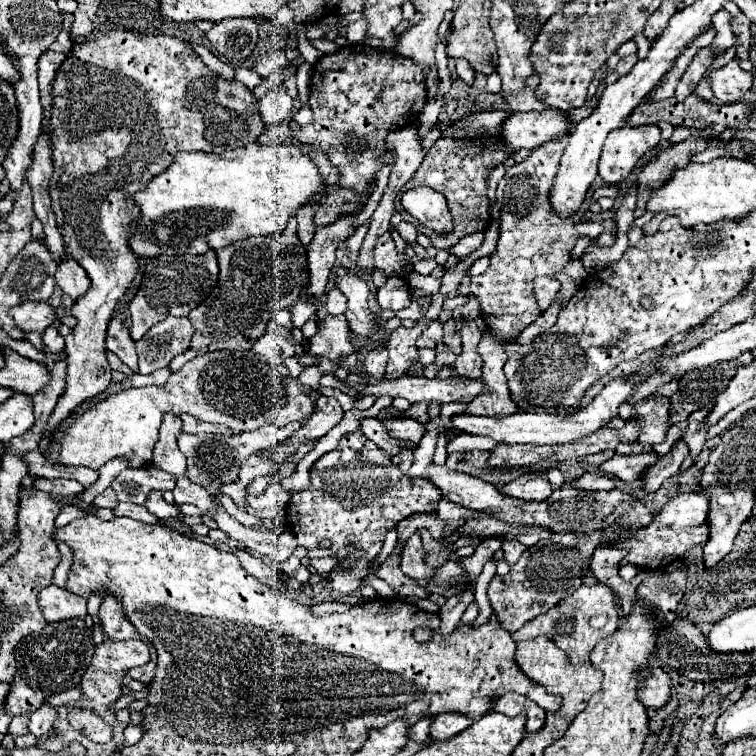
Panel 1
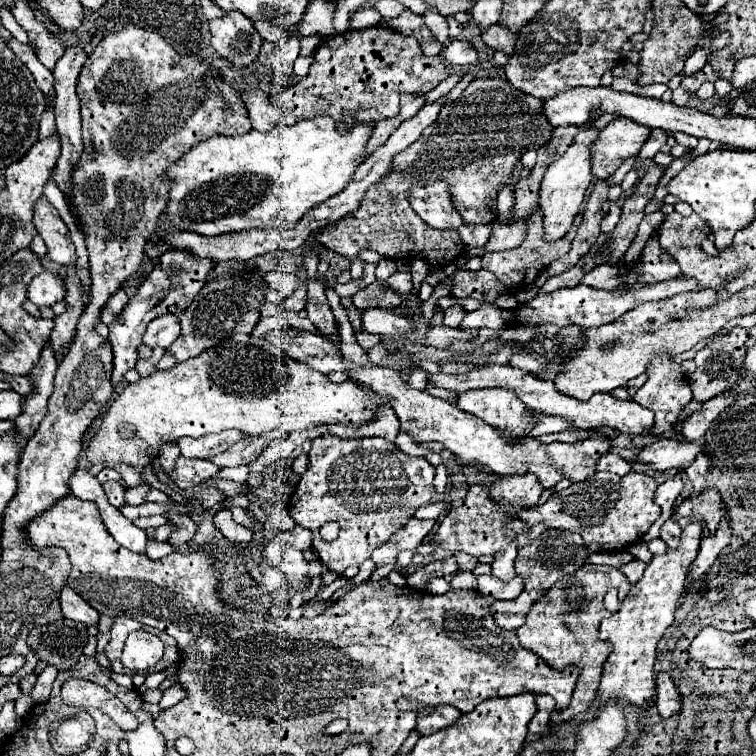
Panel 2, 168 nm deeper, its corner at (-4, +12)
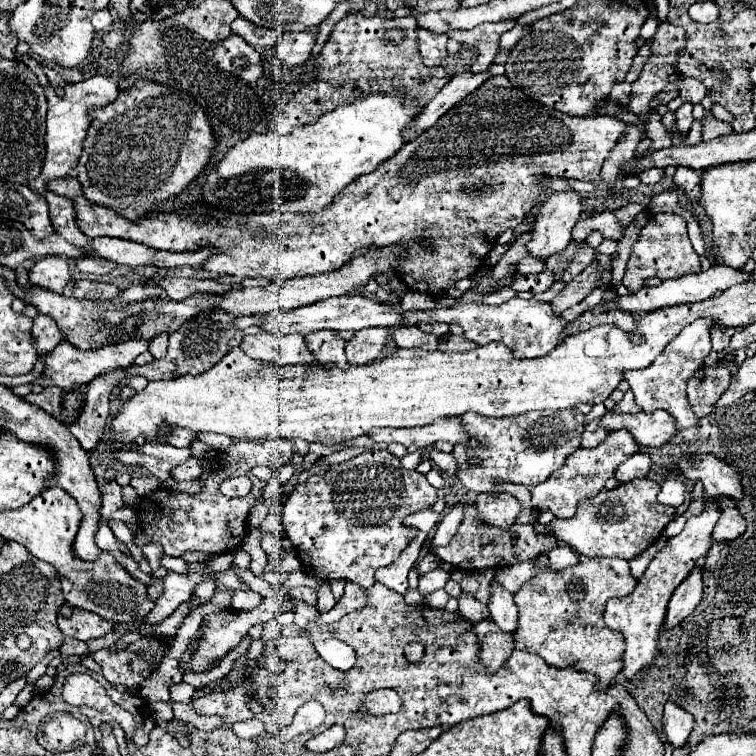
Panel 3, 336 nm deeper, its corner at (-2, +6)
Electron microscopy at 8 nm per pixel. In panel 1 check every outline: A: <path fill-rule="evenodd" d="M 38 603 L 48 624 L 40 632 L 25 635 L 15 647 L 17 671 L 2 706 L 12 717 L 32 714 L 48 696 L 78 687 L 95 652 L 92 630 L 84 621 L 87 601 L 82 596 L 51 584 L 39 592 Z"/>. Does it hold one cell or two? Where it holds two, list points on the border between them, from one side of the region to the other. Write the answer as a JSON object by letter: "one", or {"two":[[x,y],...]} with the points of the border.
{"A":{"two":[[83,619],[72,618],[48,623]]}}

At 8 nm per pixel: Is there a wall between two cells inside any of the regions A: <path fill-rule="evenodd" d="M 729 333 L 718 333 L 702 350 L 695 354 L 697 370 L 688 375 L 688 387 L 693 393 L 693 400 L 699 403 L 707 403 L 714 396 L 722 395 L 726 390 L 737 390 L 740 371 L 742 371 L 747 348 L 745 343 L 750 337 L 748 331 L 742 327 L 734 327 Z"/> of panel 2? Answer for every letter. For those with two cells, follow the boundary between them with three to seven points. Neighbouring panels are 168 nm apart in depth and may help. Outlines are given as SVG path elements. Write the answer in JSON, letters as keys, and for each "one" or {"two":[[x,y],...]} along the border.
{"A":"one"}

